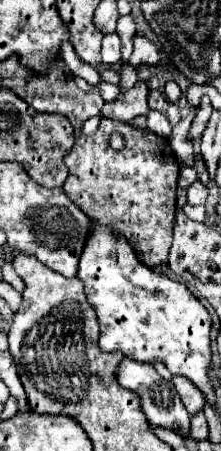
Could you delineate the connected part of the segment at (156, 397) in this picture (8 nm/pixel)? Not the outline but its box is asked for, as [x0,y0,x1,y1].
[115,357,191,435]

